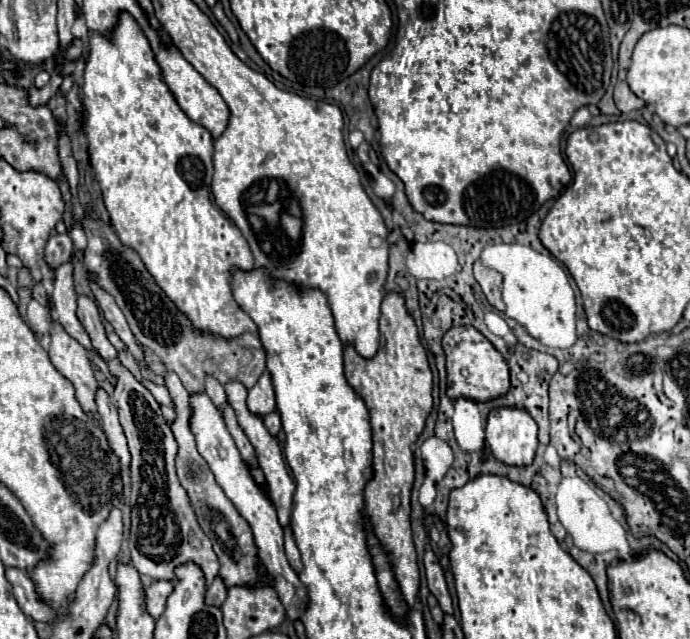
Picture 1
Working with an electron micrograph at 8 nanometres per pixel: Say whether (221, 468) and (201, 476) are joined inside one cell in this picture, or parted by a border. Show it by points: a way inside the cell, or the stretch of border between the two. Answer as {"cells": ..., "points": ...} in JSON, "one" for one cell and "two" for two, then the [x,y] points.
{"cells":"two","points":[[189,423],[198,452],[208,463],[216,482],[224,491],[224,494],[226,494],[228,500],[234,504],[238,514],[244,518]]}

